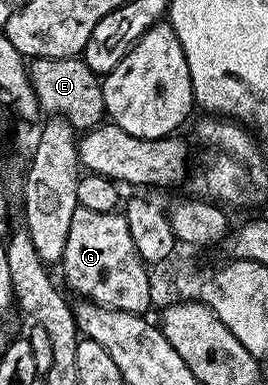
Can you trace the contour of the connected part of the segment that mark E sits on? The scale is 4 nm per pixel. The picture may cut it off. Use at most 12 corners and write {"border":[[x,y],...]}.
{"border":[[80,56],[28,62],[40,108],[78,131],[106,120]]}

